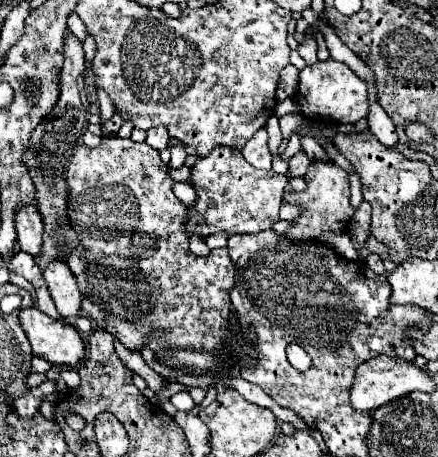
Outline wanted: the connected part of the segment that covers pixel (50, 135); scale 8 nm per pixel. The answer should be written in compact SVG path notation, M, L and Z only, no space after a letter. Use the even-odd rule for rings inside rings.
M65 31L63 35L65 47L63 47L63 71L61 71L61 83L59 83L59 99L55 107L49 111L49 115L43 117L43 121L35 127L31 133L31 145L23 153L23 163L27 165L27 171L33 179L35 191L37 191L37 207L45 225L43 231L43 245L39 253L39 267L45 267L51 261L67 261L71 251L77 249L79 237L71 227L69 215L67 215L67 197L69 197L69 187L67 187L67 165L73 155L73 147L77 139L83 135L85 125L87 125L87 109L81 103L81 93L77 87L77 79L83 75L85 69L85 53L83 53L83 43L71 33Z

